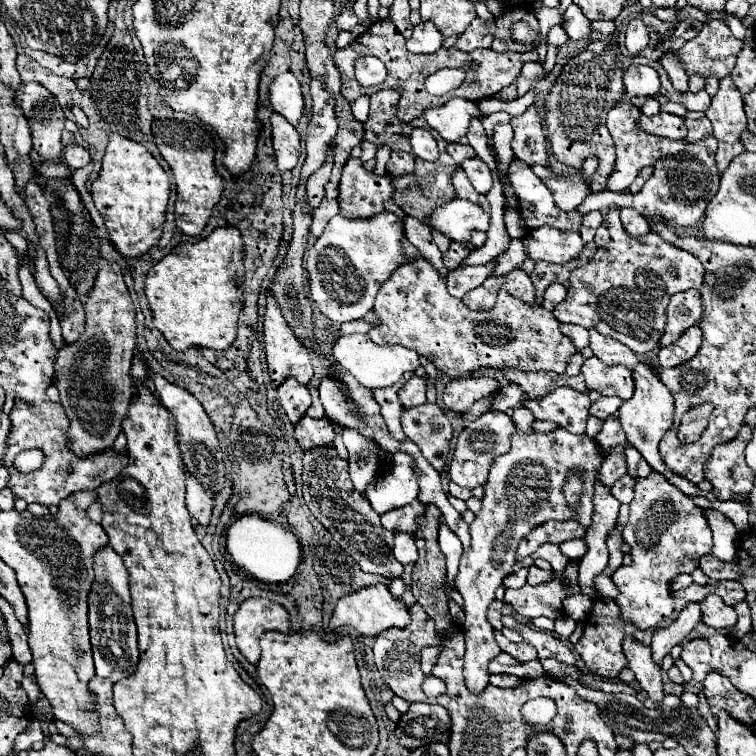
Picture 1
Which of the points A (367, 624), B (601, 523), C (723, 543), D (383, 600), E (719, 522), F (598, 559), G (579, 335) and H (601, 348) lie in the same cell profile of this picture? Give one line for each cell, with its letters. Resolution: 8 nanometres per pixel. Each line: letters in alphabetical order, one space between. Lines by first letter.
A D
B F
C E
G
H

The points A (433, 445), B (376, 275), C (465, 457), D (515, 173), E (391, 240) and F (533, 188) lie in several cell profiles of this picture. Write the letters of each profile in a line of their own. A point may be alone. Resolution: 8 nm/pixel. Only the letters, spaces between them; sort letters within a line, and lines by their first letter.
A
B E
C
D F

